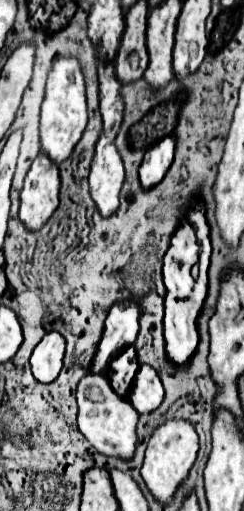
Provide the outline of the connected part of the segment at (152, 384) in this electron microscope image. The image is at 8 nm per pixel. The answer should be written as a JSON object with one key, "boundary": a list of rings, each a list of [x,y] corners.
{"boundary":[[[140,365],[134,383],[128,391],[128,401],[138,413],[150,413],[160,407],[164,399],[164,387],[160,383],[158,371],[152,365]]]}

